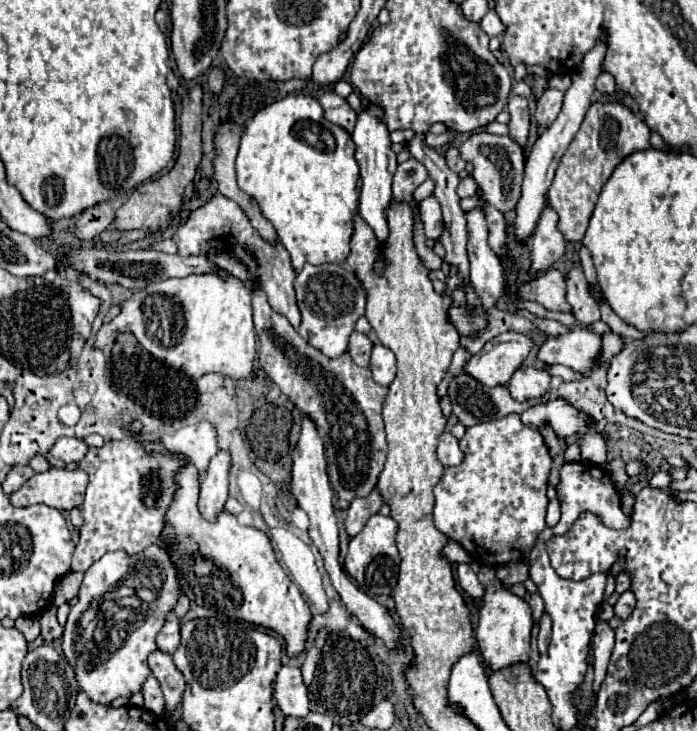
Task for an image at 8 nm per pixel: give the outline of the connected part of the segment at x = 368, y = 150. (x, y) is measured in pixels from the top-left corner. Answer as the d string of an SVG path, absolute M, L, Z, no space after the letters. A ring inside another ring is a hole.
M367 103L363 107L363 111L359 113L355 131L353 131L353 141L357 145L357 161L359 161L359 169L361 169L361 179L363 179L363 187L359 193L359 213L361 217L373 227L375 235L379 241L385 241L389 235L387 229L387 221L385 221L385 207L391 201L391 179L393 173L397 169L397 161L395 161L395 153L391 149L391 139L389 139L389 129L383 123L383 109L379 105Z

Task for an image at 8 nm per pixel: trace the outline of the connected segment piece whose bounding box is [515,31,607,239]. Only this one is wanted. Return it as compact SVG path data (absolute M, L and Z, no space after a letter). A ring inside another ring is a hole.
M603 31L603 35L599 37L599 41L595 43L595 47L585 53L581 65L571 75L573 83L565 91L565 101L563 101L563 109L561 109L559 117L539 135L539 139L535 141L535 145L531 149L531 155L527 159L527 165L525 165L523 193L521 193L521 199L517 203L517 219L515 219L515 235L517 235L517 239L531 237L531 233L537 227L537 219L539 219L543 207L545 207L545 195L547 195L547 191L551 187L551 181L555 177L557 163L563 157L563 153L569 147L569 143L575 137L575 133L579 131L581 121L583 121L583 117L585 117L585 113L587 113L587 109L591 105L591 95L595 93L595 79L601 73L601 63L605 59L605 51L607 51L607 41L605 41L605 31Z

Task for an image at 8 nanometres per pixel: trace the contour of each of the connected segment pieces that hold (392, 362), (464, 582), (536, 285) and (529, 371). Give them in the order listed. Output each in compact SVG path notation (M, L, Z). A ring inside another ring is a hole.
M375 345L371 355L371 371L373 371L373 379L379 385L389 385L397 373L397 359L393 351L383 345Z
M459 565L459 567L457 567L457 579L459 579L459 585L461 585L463 591L467 591L467 593L469 593L471 597L475 597L475 599L481 597L483 587L481 587L477 575L471 571L469 565Z
M549 267L545 273L537 273L517 287L517 293L523 299L537 301L549 311L571 311L571 305L565 301L565 291L565 277L555 267Z
M523 367L513 373L509 381L509 393L517 401L537 399L549 391L549 381L551 381L551 375L547 371L535 369L535 367Z

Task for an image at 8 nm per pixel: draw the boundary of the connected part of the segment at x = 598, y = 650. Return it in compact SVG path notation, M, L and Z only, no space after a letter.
M599 619L595 625L595 635L591 641L593 647L593 657L595 657L595 679L593 679L593 693L597 695L603 679L605 679L605 671L607 671L607 663L609 663L609 655L613 649L613 635L615 631L609 627L609 621Z

